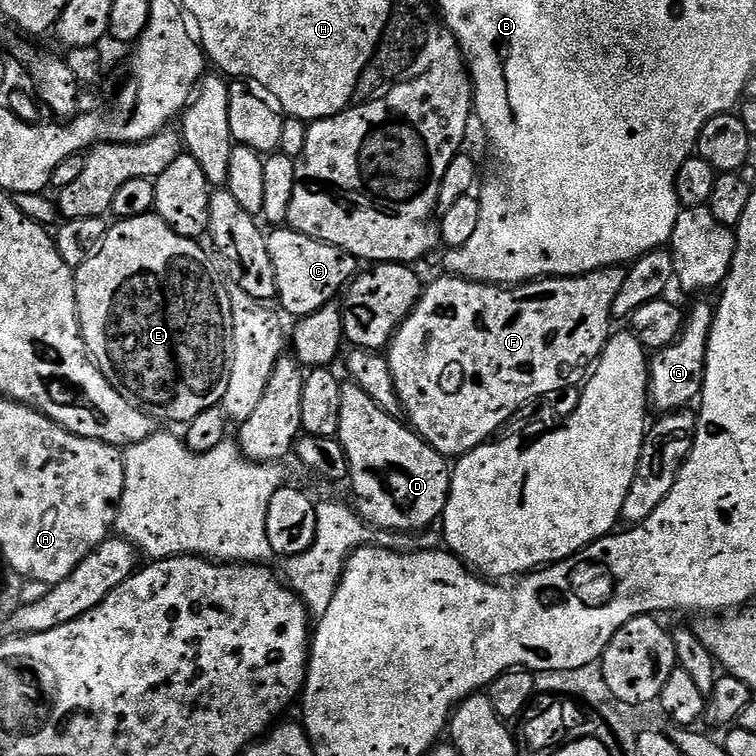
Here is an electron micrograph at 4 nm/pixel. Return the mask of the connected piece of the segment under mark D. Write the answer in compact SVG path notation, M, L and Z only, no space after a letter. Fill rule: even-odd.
M348 382L344 384L342 390L342 422L340 423L339 434L340 445L346 450L346 458L348 459L348 480L352 484L352 492L357 496L354 501L354 507L373 528L384 528L388 532L422 532L433 527L432 524L441 519L446 510L446 502L450 494L450 486L452 485L452 468L449 461L441 456L439 452L425 442L425 440L416 433L403 419L386 414L386 410L379 408L374 402L374 398L370 398L370 394L366 394L366 390L362 390L357 384Z

